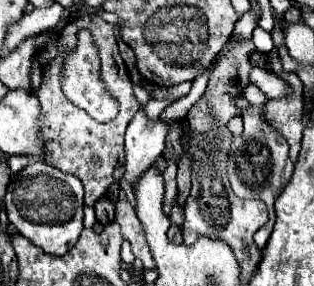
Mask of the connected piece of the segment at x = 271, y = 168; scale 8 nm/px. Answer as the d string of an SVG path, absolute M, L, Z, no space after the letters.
M250 105L242 109L242 119L244 119L244 133L234 137L230 155L228 155L228 177L232 191L242 197L242 199L260 199L268 207L268 223L254 235L254 243L262 249L272 233L274 227L274 201L280 195L280 191L286 187L286 183L292 177L294 163L288 157L288 143L286 139L274 131L264 119L262 119L264 105Z

